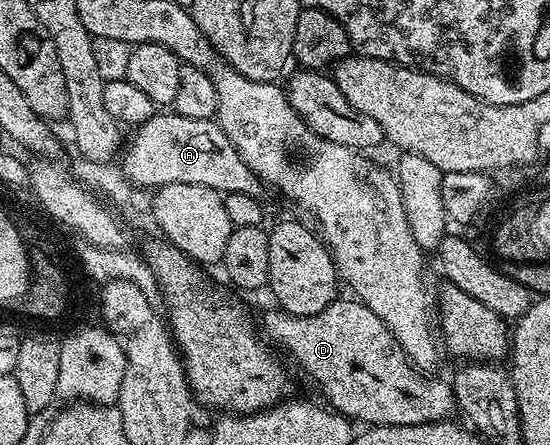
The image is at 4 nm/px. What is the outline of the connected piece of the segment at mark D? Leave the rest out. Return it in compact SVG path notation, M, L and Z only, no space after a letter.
M337 297L332 300L332 304L326 309L322 309L318 313L313 315L291 315L288 311L283 309L275 309L276 311L268 311L264 315L264 327L262 323L262 331L265 336L281 352L288 351L288 355L313 379L314 382L320 386L322 394L328 398L327 406L331 408L335 414L344 415L346 418L355 421L360 425L375 425L377 427L393 427L394 425L422 425L423 423L443 423L449 418L448 415L451 411L457 410L456 406L456 394L452 392L451 386L447 382L444 383L440 379L428 379L429 377L425 372L413 367L412 362L409 361L408 356L404 354L404 350L396 343L396 338L392 335L392 330L382 322L379 317L372 312L372 310L360 302L355 297L349 297L349 299L343 299L343 297Z

